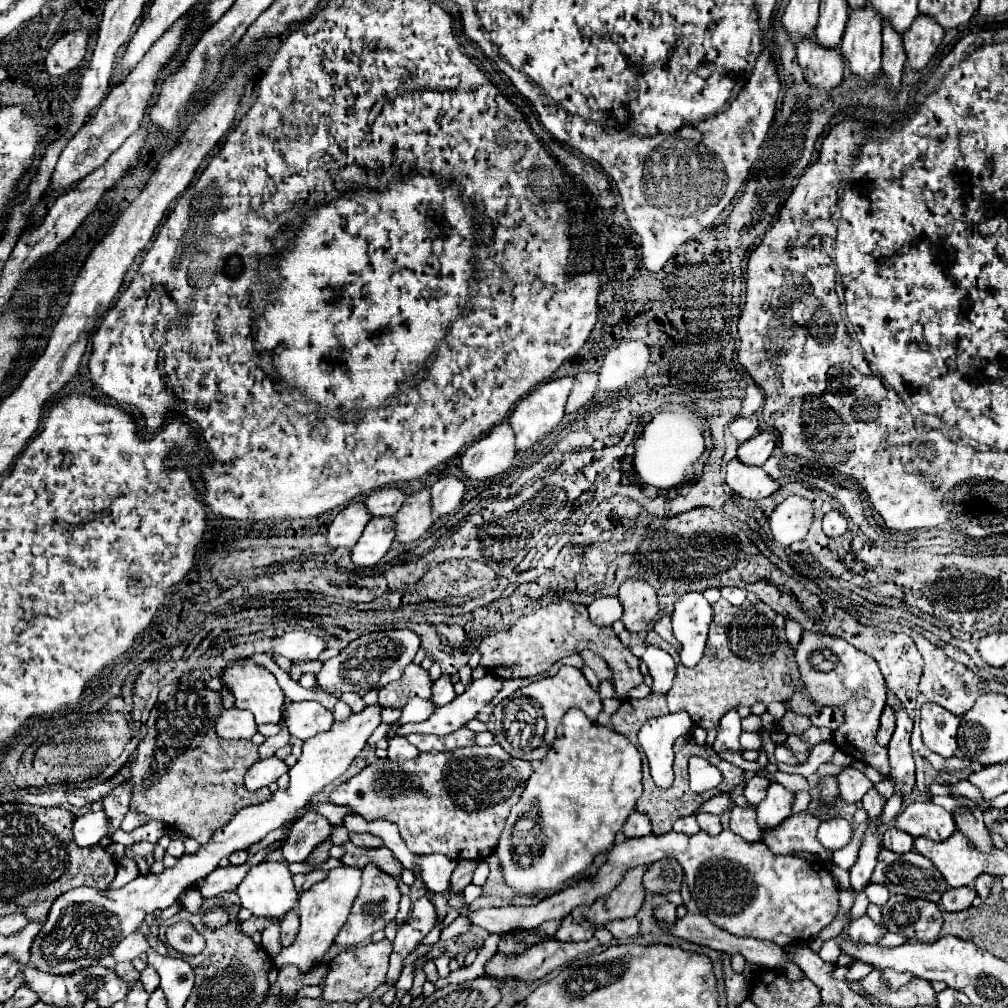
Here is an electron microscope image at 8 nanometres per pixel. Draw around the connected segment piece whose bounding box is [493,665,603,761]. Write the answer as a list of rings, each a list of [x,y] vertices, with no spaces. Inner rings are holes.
[[[563,665],[555,677],[517,689],[515,697],[503,699],[493,709],[495,739],[511,757],[523,761],[543,761],[547,757],[547,751],[551,749],[551,743],[555,741],[555,729],[561,723],[561,717],[577,705],[591,721],[597,721],[597,715],[603,709],[599,693],[587,683],[583,673],[575,667]]]

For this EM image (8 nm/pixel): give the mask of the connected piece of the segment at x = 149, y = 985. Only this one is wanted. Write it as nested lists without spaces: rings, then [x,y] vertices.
[[[147,965],[145,971],[141,971],[141,979],[139,979],[139,981],[143,983],[143,989],[145,989],[147,993],[153,993],[153,991],[159,987],[159,975],[157,975],[157,971],[155,971],[153,967],[149,967],[149,965]]]

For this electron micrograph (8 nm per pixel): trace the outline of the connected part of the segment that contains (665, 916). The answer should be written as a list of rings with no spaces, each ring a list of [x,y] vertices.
[[[665,903],[655,907],[655,919],[659,923],[675,923],[677,915],[675,915],[675,905],[673,903]]]

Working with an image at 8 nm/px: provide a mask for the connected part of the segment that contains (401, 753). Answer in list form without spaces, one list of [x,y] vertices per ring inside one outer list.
[[[397,737],[397,739],[391,739],[389,741],[389,749],[387,749],[389,757],[395,759],[395,761],[409,761],[409,759],[417,759],[419,751],[415,745],[411,745],[407,739],[403,737]]]

